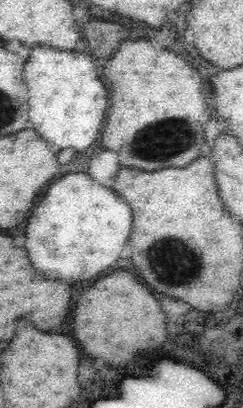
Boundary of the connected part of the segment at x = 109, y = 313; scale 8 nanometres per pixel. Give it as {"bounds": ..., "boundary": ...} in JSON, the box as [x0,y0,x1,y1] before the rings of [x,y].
{"bounds":[72,269,166,365],"boundary":[[[118,269],[84,289],[72,309],[74,337],[86,355],[104,357],[112,365],[124,365],[140,349],[158,347],[166,339],[164,315],[152,297],[130,271]]]}

